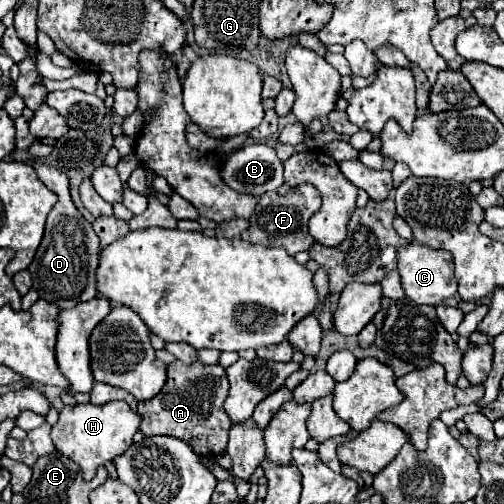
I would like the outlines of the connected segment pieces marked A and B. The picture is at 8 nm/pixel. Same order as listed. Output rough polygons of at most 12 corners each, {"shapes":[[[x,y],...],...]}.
{"shapes":[[[180,360],[162,392],[138,402],[144,436],[186,440],[198,456],[226,452],[220,364]],[[248,144],[228,156],[222,180],[262,196],[284,184],[272,146]]]}

